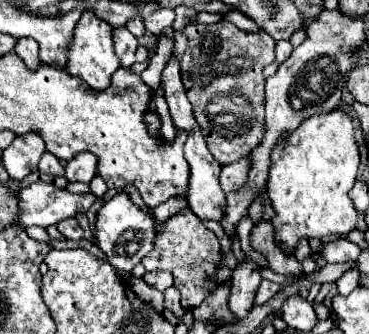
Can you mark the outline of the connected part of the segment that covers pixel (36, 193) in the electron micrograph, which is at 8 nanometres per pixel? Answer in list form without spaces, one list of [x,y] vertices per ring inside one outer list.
[[[33,183],[19,191],[19,225],[21,227],[49,227],[57,225],[67,217],[85,215],[91,205],[99,201],[93,193],[69,193],[67,189],[57,189],[53,183]]]

